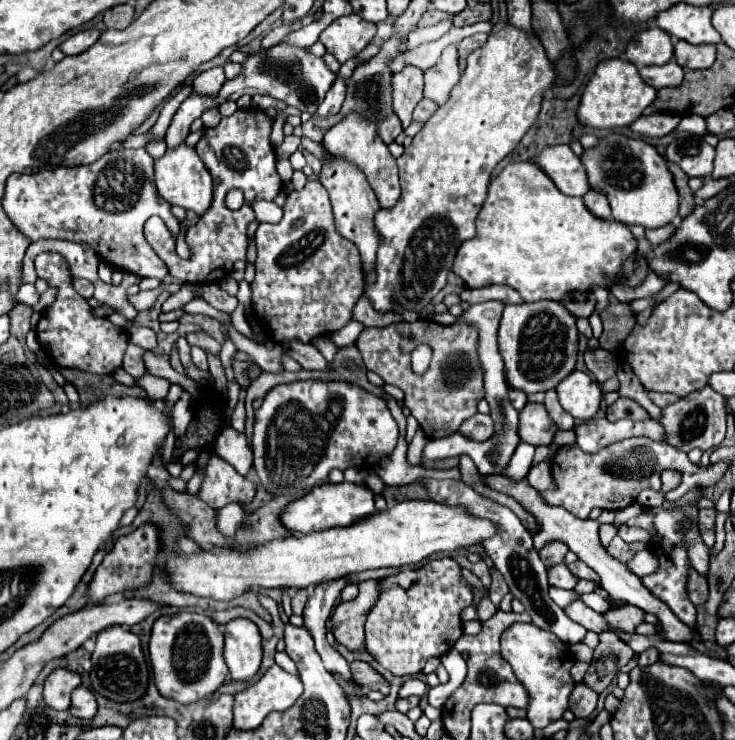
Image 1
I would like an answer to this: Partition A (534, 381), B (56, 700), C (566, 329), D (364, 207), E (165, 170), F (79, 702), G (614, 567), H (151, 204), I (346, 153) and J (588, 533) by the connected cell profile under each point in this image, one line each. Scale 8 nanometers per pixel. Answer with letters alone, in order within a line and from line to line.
A C
B
D
E
F
G J
H
I

